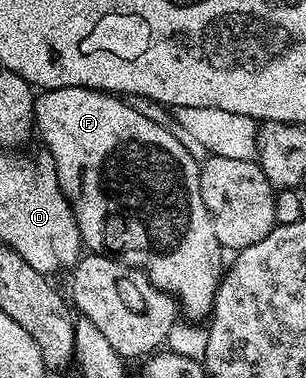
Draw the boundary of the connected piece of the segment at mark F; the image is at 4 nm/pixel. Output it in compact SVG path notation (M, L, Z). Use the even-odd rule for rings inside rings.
M52 87L46 90L43 90L41 94L35 98L34 101L34 122L36 124L36 131L37 134L42 134L42 139L46 142L45 150L48 152L51 159L54 161L54 168L56 169L56 173L58 174L58 184L62 186L62 192L66 194L67 199L70 200L73 209L74 209L74 216L76 217L76 221L78 222L78 228L80 229L80 233L82 234L82 241L83 244L91 252L98 253L98 252L106 252L109 253L113 258L123 262L126 264L127 267L135 270L135 271L142 271L144 272L147 277L150 278L150 282L154 284L154 286L160 288L160 290L166 292L167 295L174 296L175 300L180 304L180 311L183 316L187 320L190 321L202 321L207 318L211 314L212 308L214 306L214 292L216 290L215 284L212 282L209 283L208 280L202 279L198 280L198 275L215 275L215 277L221 276L224 271L224 263L222 267L222 255L224 255L224 249L218 244L218 238L216 237L216 233L212 229L212 217L208 213L208 209L204 205L204 197L200 197L200 163L199 160L196 158L194 160L194 155L192 152L189 151L188 148L185 147L187 144L183 142L181 138L180 140L177 139L176 136L173 135L172 132L169 131L166 127L161 127L160 124L157 123L154 119L149 119L148 116L145 115L142 111L137 111L134 107L129 107L127 100L125 98L119 97L117 94L114 93L107 93L104 91L93 91L90 87Z

